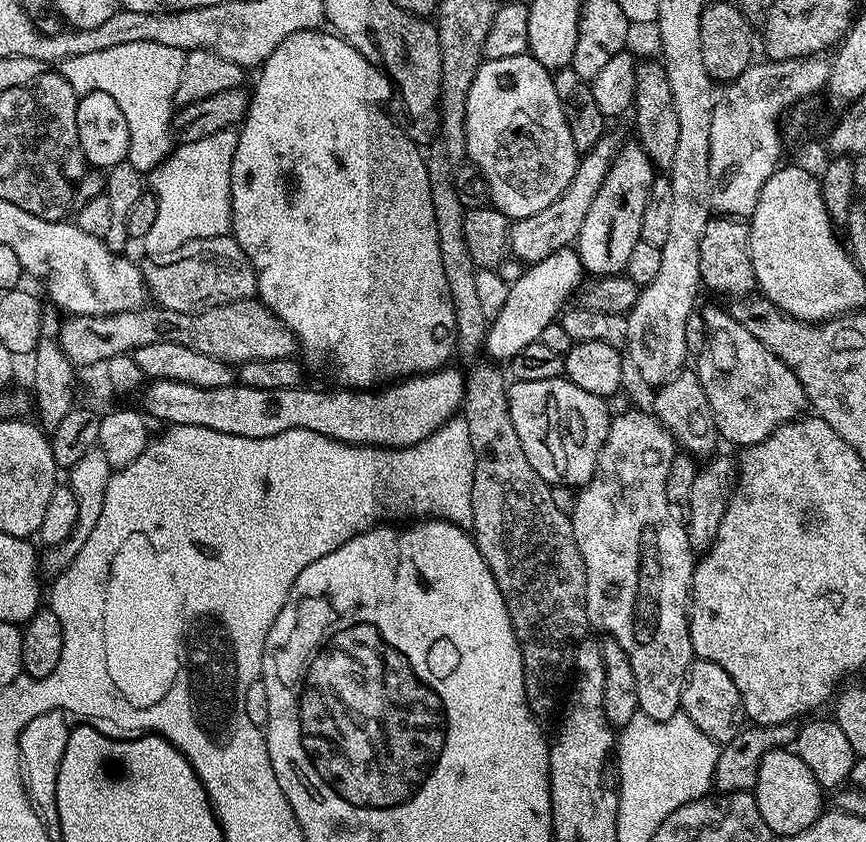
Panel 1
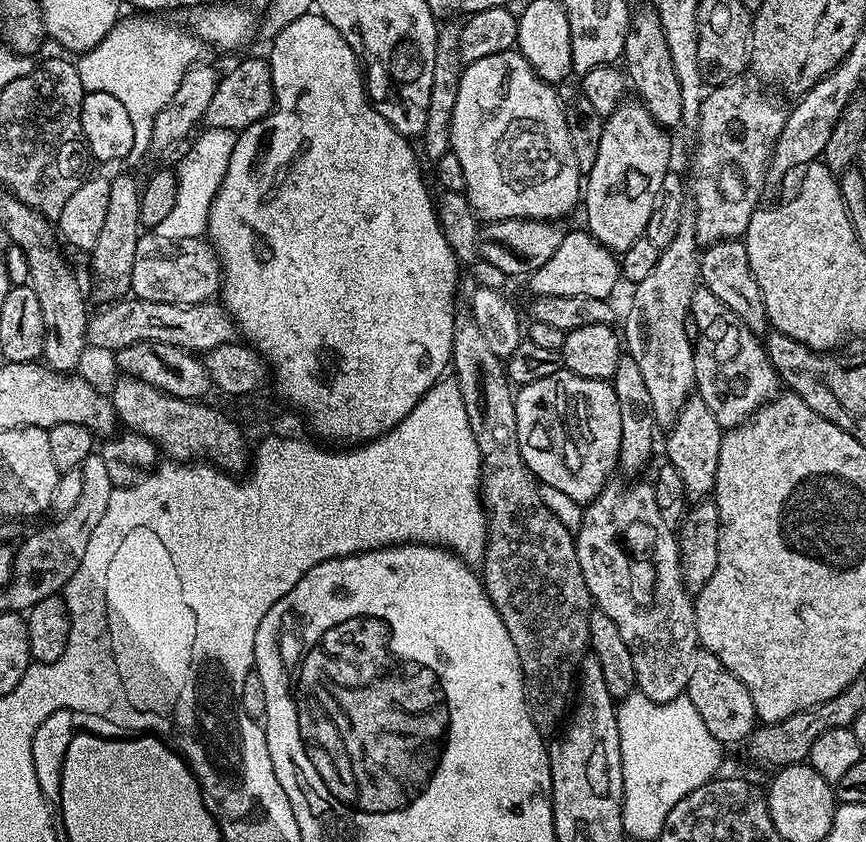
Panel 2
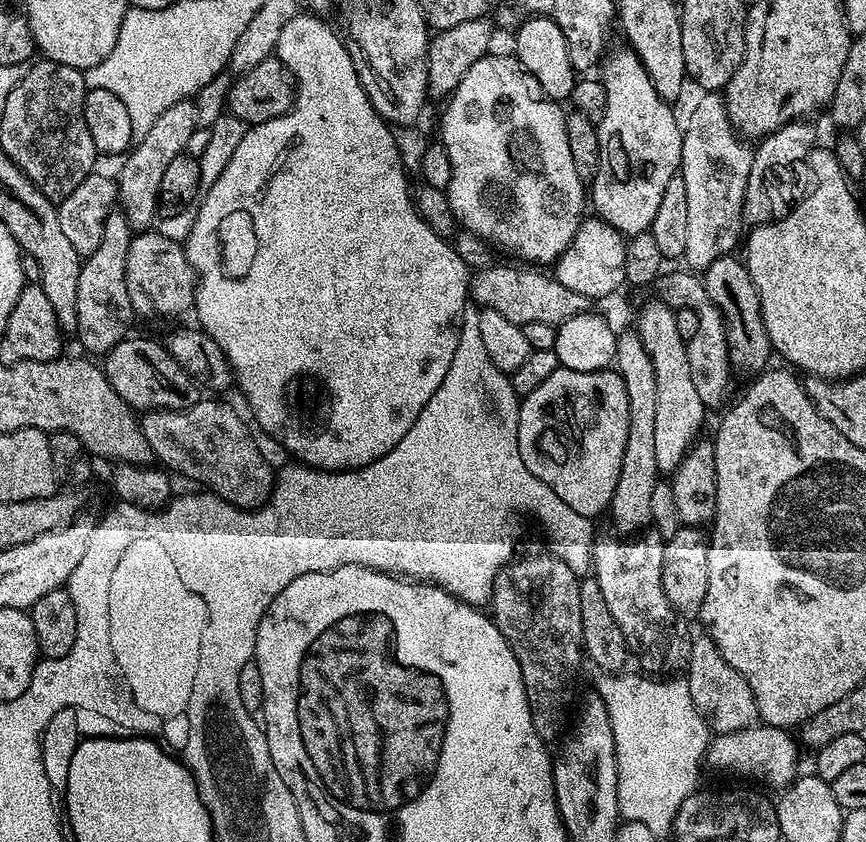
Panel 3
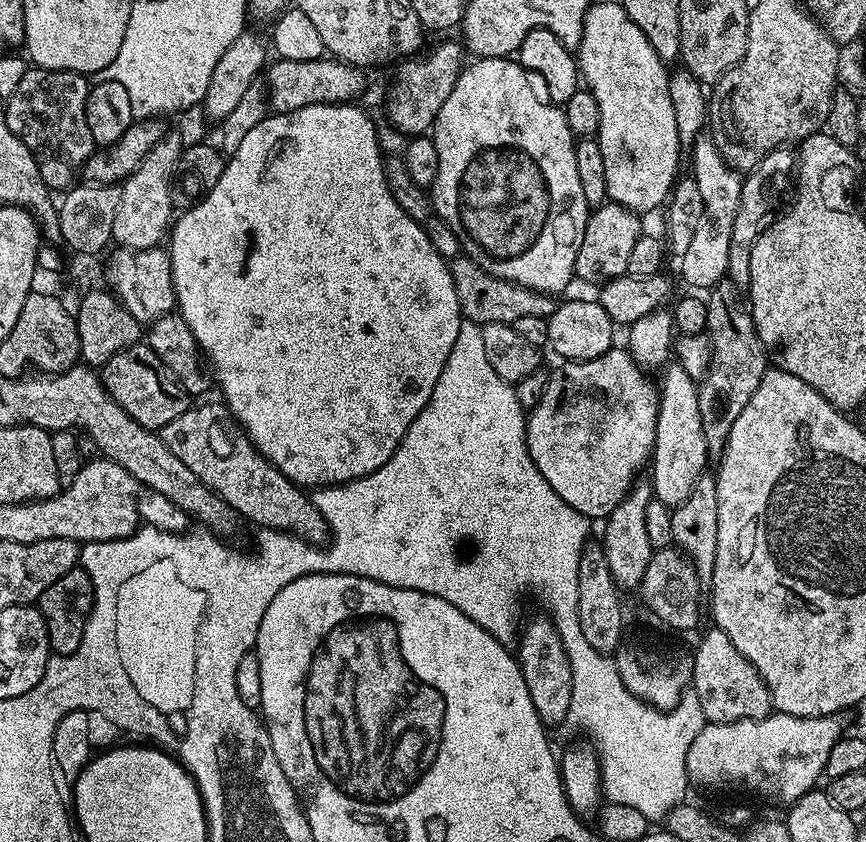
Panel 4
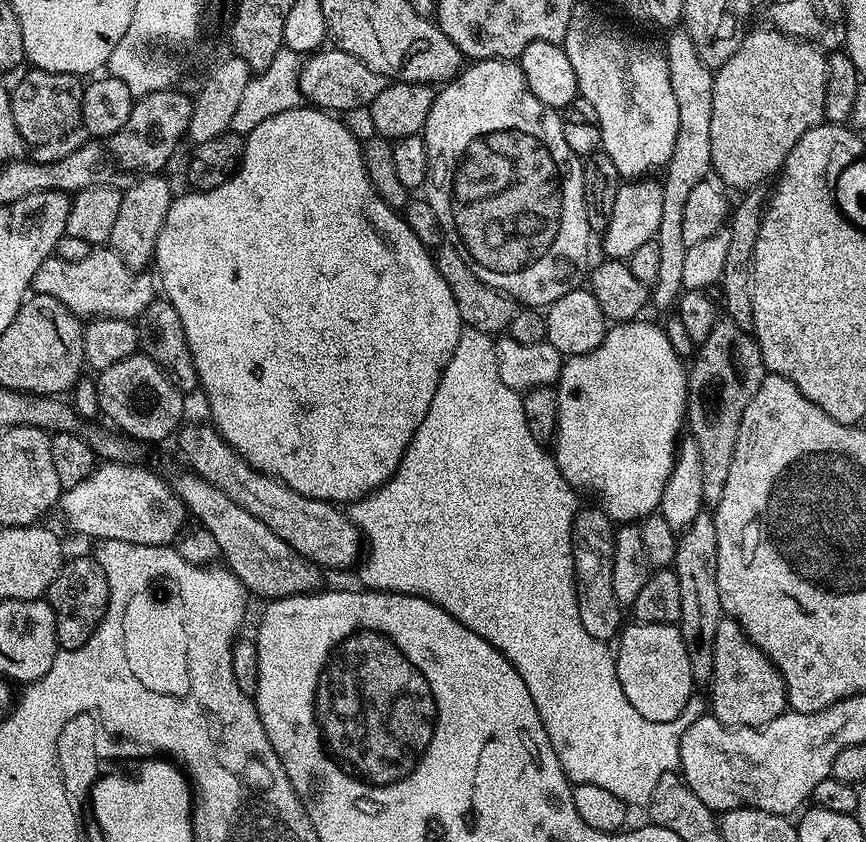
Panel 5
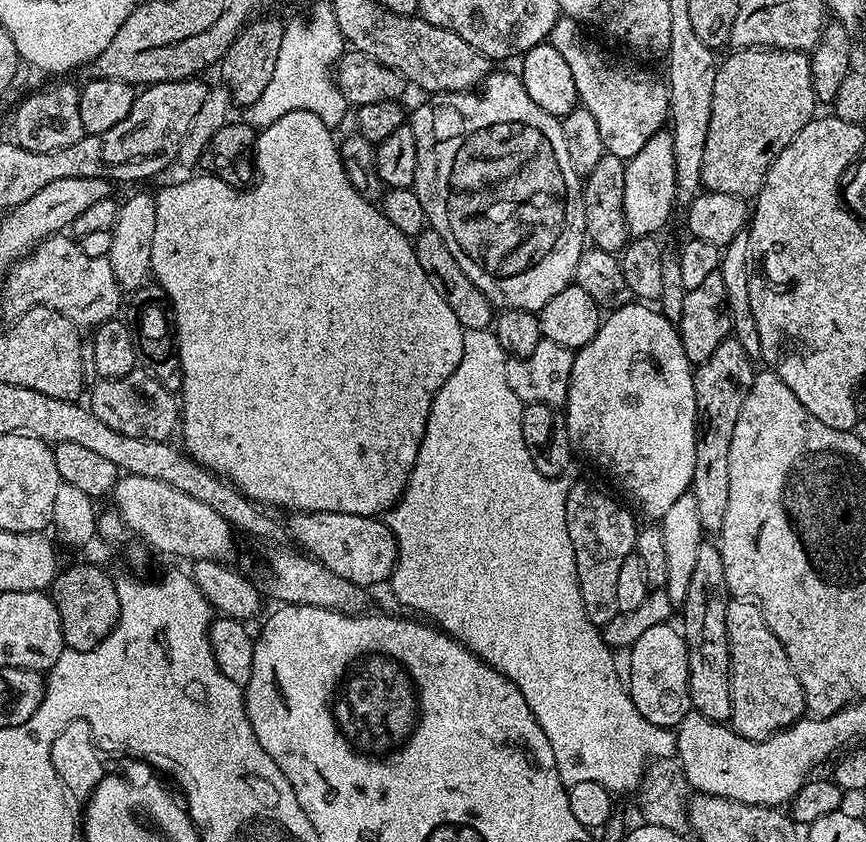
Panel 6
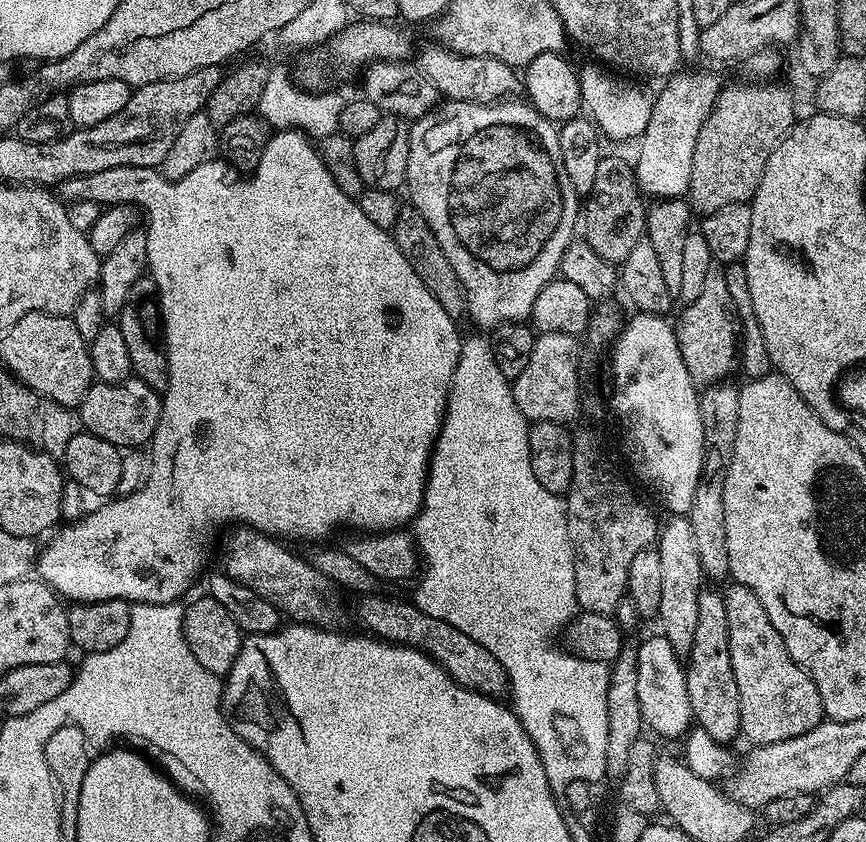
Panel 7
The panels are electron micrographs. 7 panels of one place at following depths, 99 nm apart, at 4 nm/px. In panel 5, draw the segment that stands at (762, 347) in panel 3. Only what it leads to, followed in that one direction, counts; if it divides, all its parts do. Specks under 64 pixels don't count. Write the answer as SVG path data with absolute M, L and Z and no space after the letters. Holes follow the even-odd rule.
M717 319L706 339L698 345L696 361L688 374L688 406L686 428L698 446L702 458L702 494L705 505L714 506L722 498L730 462L734 462L734 446L738 442L738 426L750 398L762 386L766 369L762 362L756 337L747 328L740 328L733 320Z

